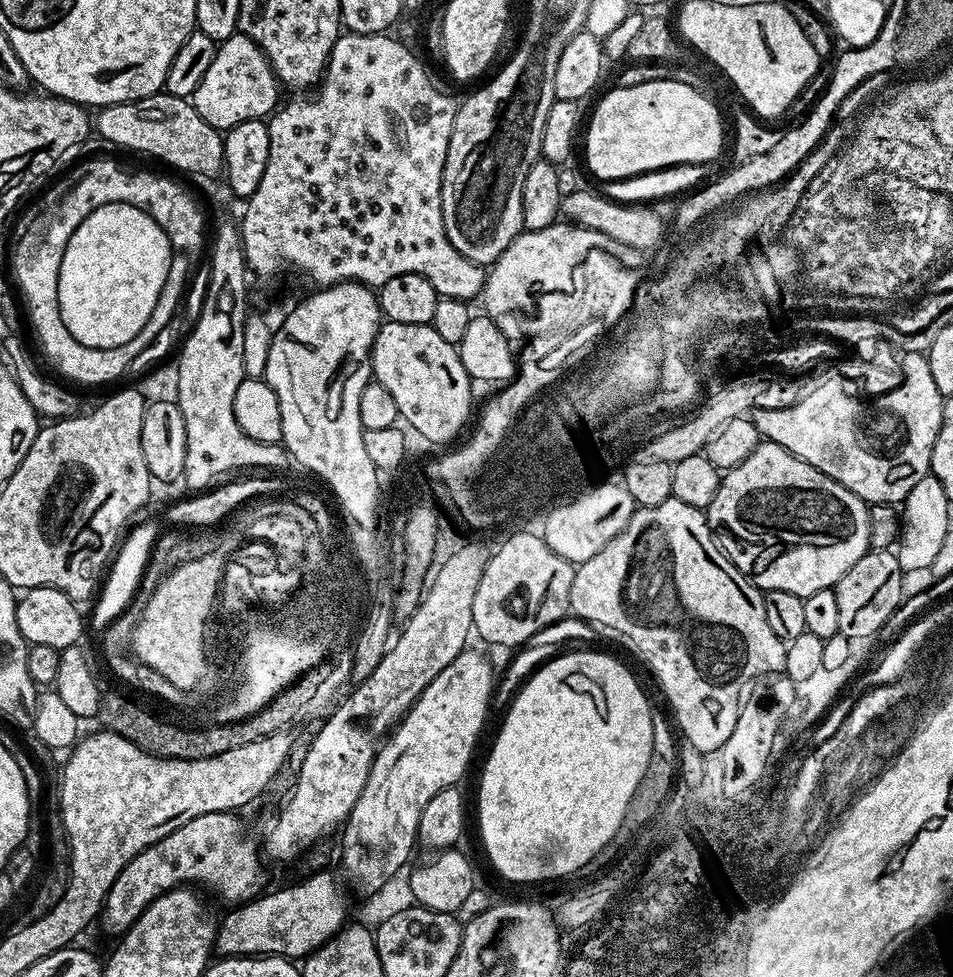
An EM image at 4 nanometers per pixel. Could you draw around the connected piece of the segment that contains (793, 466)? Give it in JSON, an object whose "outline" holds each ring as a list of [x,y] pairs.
{"outline":[[[772,440],[757,444],[750,458],[721,475],[718,494],[714,494],[706,515],[713,536],[729,536],[753,548],[752,564],[741,563],[740,572],[764,592],[786,590],[786,594],[806,597],[818,590],[835,588],[846,570],[870,551],[872,543],[872,518],[865,500]]]}

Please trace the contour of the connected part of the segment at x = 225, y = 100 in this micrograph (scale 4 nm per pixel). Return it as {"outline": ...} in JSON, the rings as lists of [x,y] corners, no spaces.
{"outline":[[[243,34],[219,41],[210,70],[192,91],[190,102],[202,118],[217,130],[227,130],[247,120],[264,120],[277,107],[276,95],[281,85],[256,43]]]}

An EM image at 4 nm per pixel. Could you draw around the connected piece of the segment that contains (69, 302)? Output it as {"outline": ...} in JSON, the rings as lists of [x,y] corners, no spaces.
{"outline":[[[132,204],[98,206],[98,210],[94,210],[81,219],[78,230],[74,230],[74,234],[62,254],[62,266],[58,274],[58,306],[62,310],[62,322],[66,322],[66,330],[70,330],[70,334],[74,334],[74,338],[78,338],[78,342],[82,342],[82,346],[91,348],[113,348],[130,342],[130,338],[134,338],[138,334],[138,330],[142,330],[142,326],[146,326],[146,322],[162,294],[162,286],[166,282],[168,272],[174,267],[172,256],[174,257],[174,249],[168,236],[162,230],[162,226],[158,222],[154,222],[154,218],[150,218],[150,214],[144,209],[136,208]]]}

